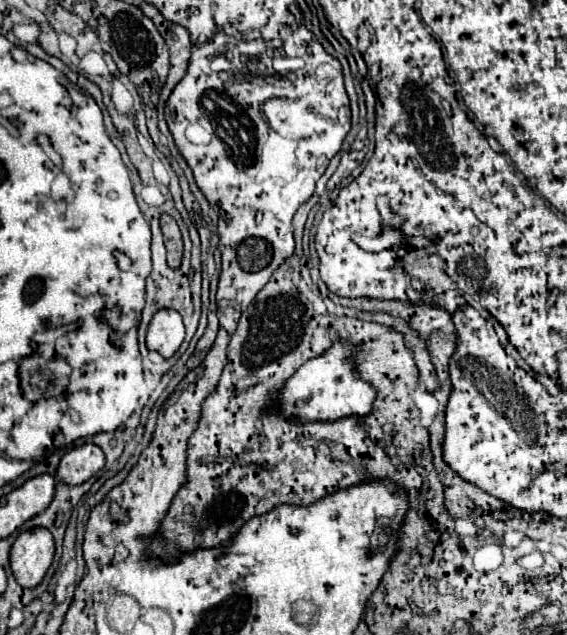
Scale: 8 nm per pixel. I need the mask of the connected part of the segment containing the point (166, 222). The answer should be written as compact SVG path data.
M163 214L161 216L161 230L165 236L165 246L167 246L167 264L171 268L179 268L181 256L183 256L183 242L181 242L179 226L169 214Z

